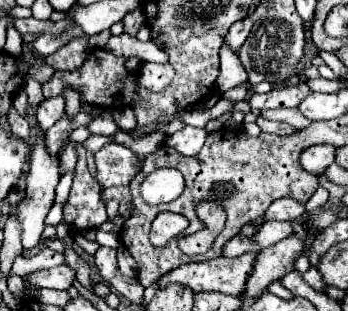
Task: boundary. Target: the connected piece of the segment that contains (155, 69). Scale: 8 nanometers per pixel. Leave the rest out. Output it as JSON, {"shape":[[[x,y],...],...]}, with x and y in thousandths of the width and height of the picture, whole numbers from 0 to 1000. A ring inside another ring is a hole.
{"shape":[[[411,203],[399,228],[399,267],[440,293],[463,299],[497,260],[497,215],[491,209],[451,209],[451,203]]]}

